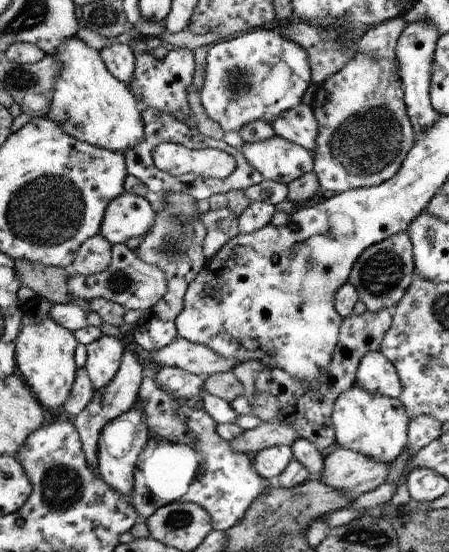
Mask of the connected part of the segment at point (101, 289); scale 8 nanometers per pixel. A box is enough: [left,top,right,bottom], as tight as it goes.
[69,243,167,310]

